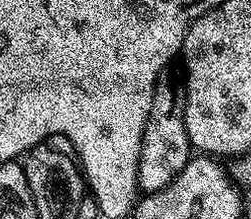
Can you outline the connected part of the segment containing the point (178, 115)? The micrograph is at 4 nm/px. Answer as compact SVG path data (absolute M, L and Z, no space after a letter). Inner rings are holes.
M164 73L155 82L153 105L149 105L149 117L145 121L145 133L141 137L139 154L139 190L143 193L165 189L185 169L193 157L189 133L185 129L185 85L178 74Z

